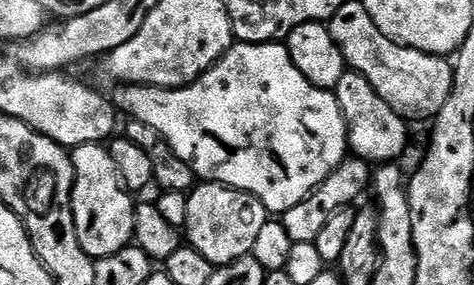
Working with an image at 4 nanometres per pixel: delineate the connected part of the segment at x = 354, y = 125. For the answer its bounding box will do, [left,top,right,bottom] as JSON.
[334,70,409,165]

